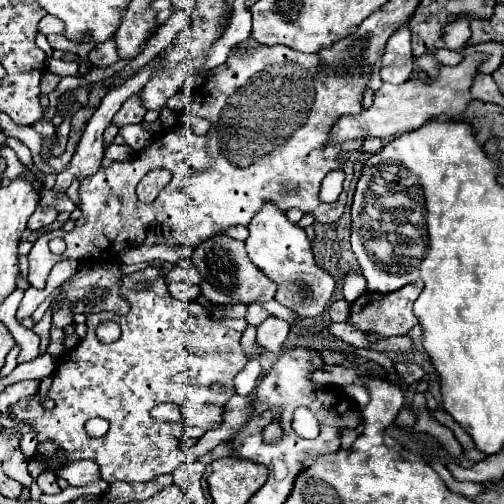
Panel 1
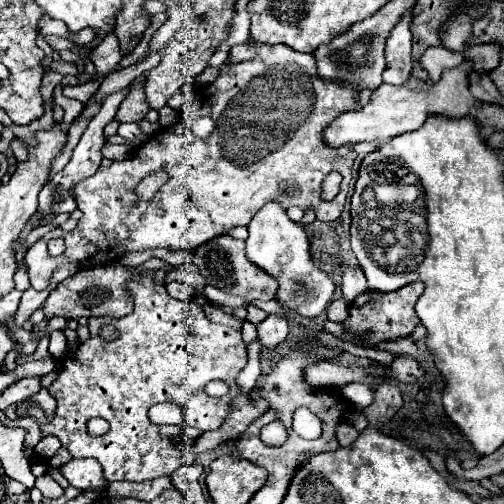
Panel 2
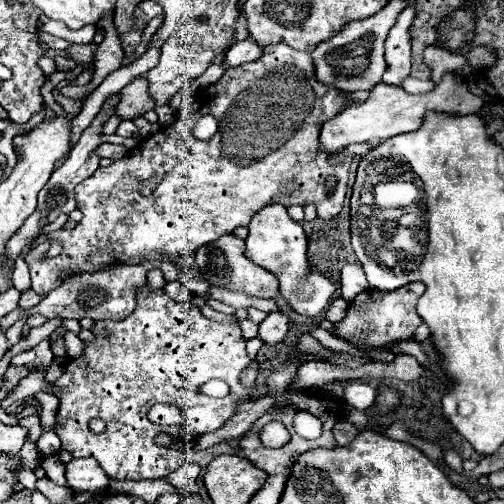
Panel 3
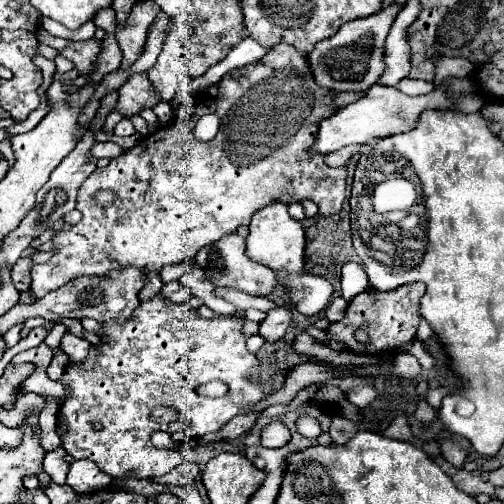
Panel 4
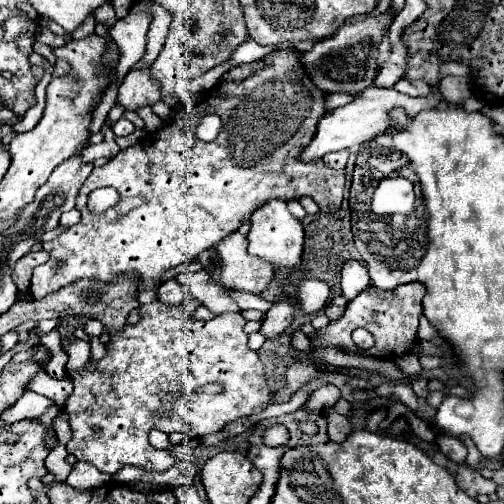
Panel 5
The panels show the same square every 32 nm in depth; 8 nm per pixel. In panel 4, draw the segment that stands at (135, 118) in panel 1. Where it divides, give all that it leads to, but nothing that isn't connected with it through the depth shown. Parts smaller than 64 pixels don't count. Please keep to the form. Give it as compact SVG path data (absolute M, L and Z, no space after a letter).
M136 72L118 90L116 110L120 110L122 116L130 116L130 114L138 114L144 108L152 108L158 102L160 98L146 72Z

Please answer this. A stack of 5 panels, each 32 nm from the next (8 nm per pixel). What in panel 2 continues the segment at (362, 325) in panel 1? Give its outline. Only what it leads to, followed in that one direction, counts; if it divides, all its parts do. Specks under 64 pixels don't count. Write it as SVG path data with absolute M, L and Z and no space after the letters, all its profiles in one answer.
M412 282L412 284L402 286L400 290L386 292L386 294L376 292L376 290L362 292L360 296L356 296L356 300L352 302L352 306L348 310L348 318L342 322L344 332L356 334L360 338L362 346L376 346L384 340L410 336L414 332L414 328L420 324L420 320L414 312L414 304L422 292L424 292L422 282Z

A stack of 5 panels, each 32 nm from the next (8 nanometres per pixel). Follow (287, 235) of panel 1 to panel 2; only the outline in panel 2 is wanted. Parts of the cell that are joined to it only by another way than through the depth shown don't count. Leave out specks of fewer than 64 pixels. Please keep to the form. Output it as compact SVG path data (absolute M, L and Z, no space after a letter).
M268 202L254 214L252 222L248 224L248 232L250 236L246 240L246 256L278 280L280 288L276 298L302 316L314 318L322 314L334 294L334 282L312 264L310 244L302 224L292 222L280 204Z

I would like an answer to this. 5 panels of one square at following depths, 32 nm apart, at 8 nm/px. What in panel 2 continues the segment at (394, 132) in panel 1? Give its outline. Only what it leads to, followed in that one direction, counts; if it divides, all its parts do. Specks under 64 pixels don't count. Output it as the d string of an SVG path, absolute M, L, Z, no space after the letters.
M464 62L458 68L444 70L440 82L436 82L430 90L412 92L406 84L392 86L392 84L380 84L370 96L370 102L366 106L360 106L358 110L344 112L336 120L332 120L324 128L324 144L328 148L340 148L344 144L356 144L356 142L380 142L386 144L390 138L400 136L404 132L418 130L428 114L442 114L450 118L462 118L466 116L474 106L480 104L470 90L468 90L468 70L470 62Z

